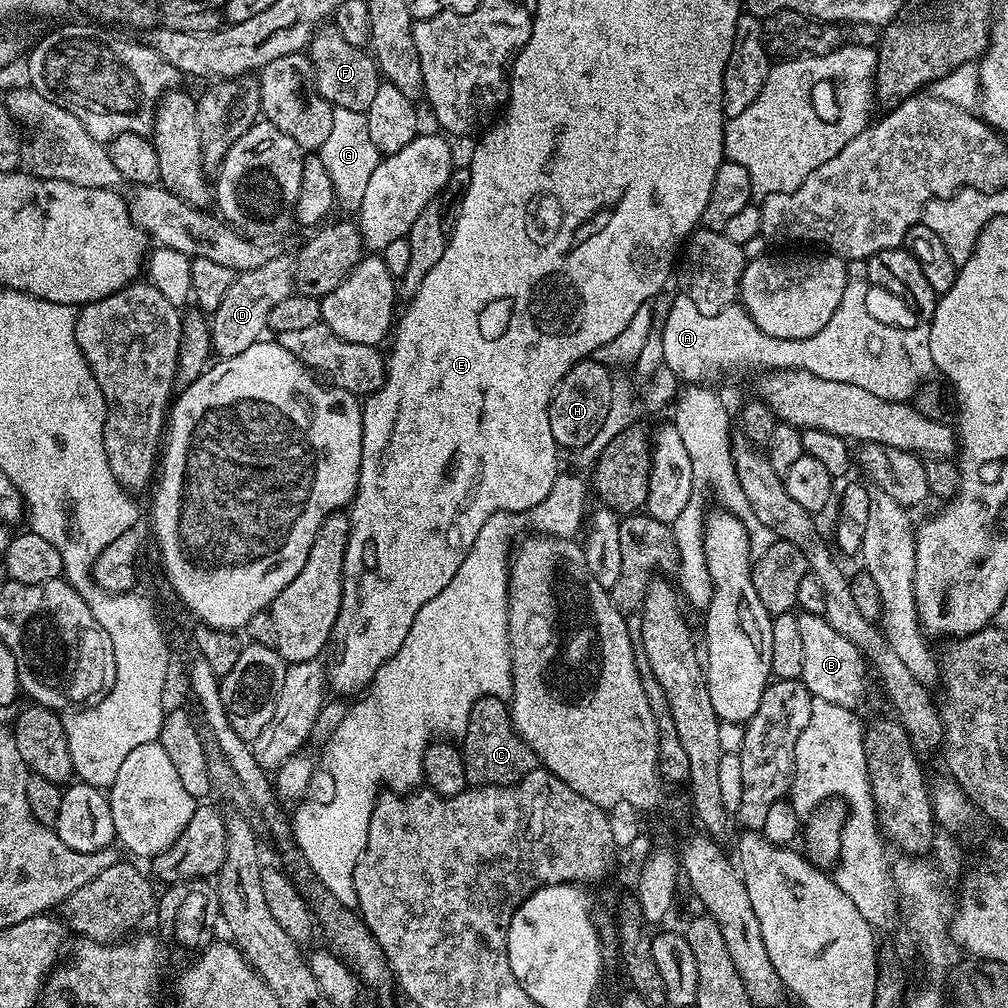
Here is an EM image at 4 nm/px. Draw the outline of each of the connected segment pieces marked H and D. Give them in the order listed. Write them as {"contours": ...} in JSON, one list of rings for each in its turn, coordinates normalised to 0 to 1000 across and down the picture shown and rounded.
{"contours":[[[[584,355],[571,358],[571,362],[562,370],[558,379],[554,379],[544,400],[546,431],[550,431],[553,445],[575,445],[589,435],[605,407],[608,376],[603,363],[595,361],[590,355]]],[[[271,252],[264,260],[260,260],[260,264],[252,264],[252,268],[235,270],[224,296],[220,296],[216,308],[208,311],[210,346],[213,352],[221,355],[240,351],[240,347],[248,347],[248,343],[257,341],[267,328],[268,308],[272,308],[276,300],[288,296],[293,285],[294,264],[289,253],[286,255]]]]}

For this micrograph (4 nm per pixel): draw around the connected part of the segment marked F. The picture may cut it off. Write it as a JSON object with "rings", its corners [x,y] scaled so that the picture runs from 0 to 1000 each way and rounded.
{"rings":[[[332,26],[314,28],[307,42],[304,54],[312,65],[313,87],[323,97],[330,108],[351,109],[364,112],[367,100],[372,96],[375,85],[379,82],[377,68],[373,61],[362,49],[347,46],[339,34],[335,34]]]}

